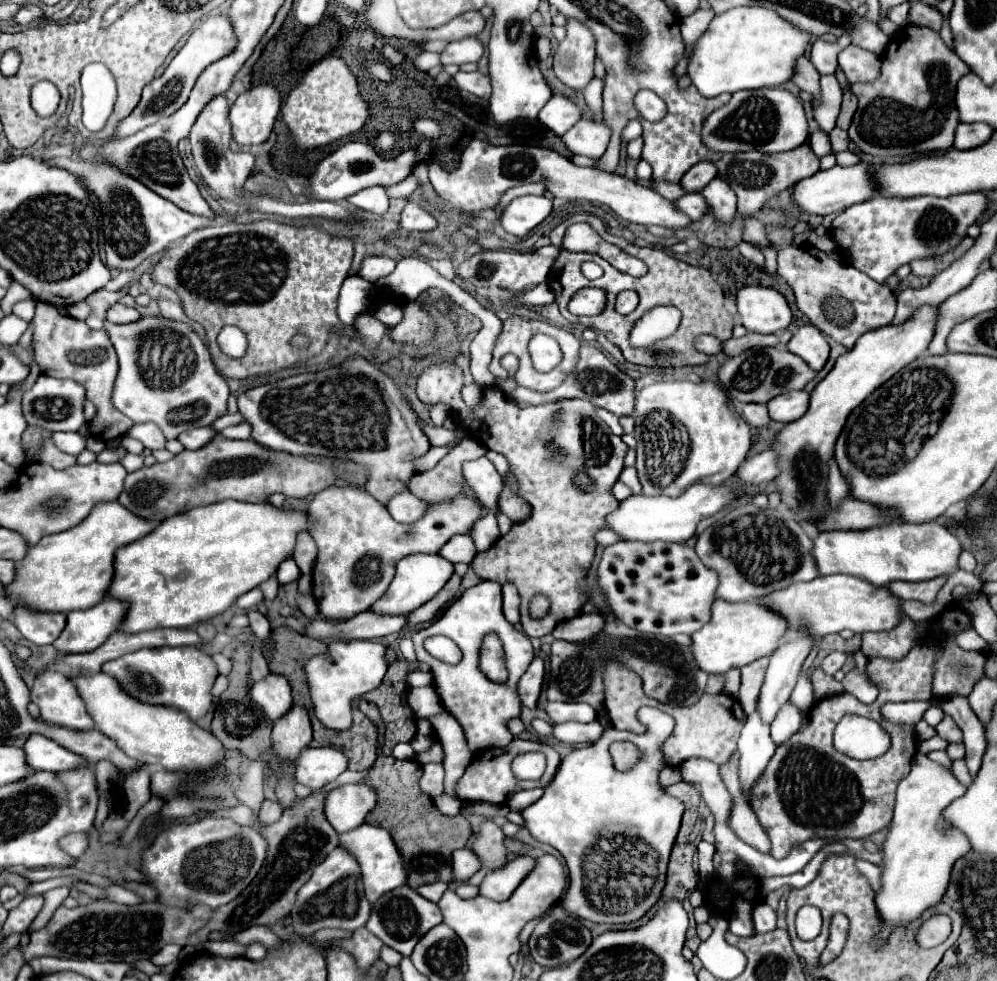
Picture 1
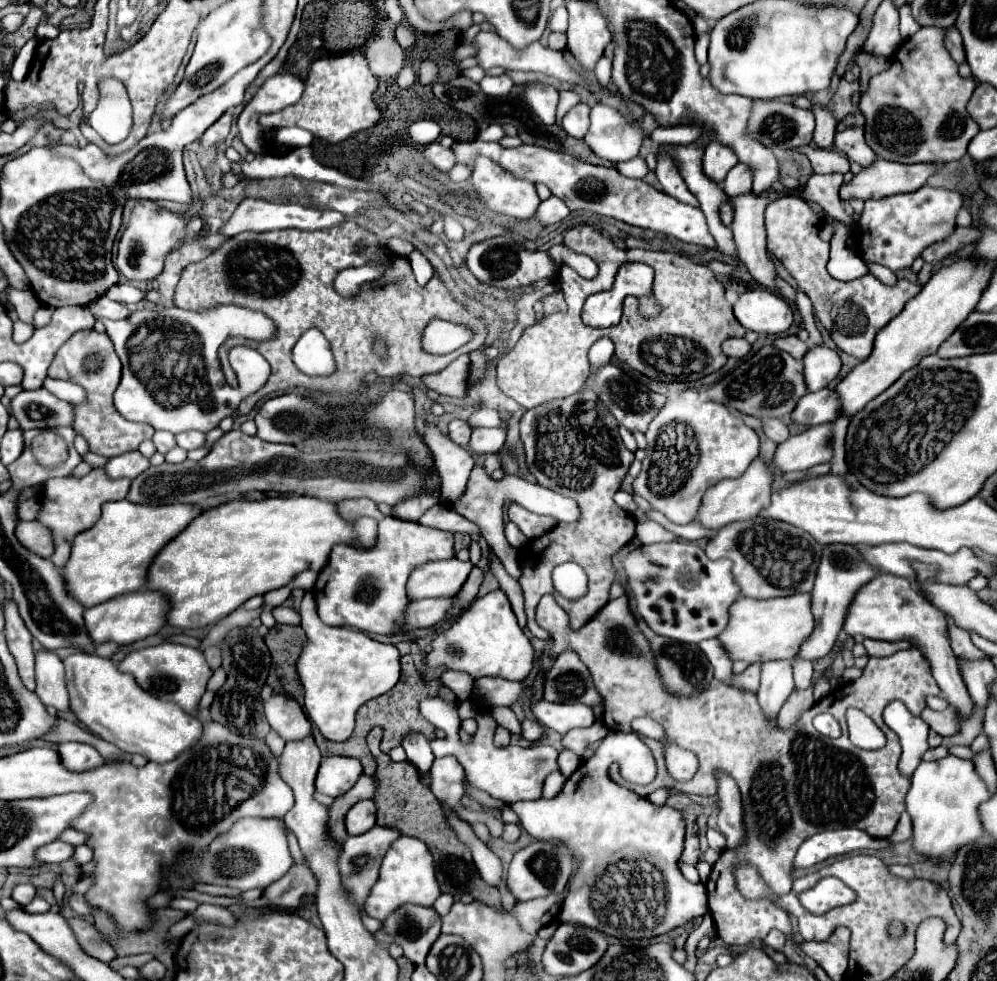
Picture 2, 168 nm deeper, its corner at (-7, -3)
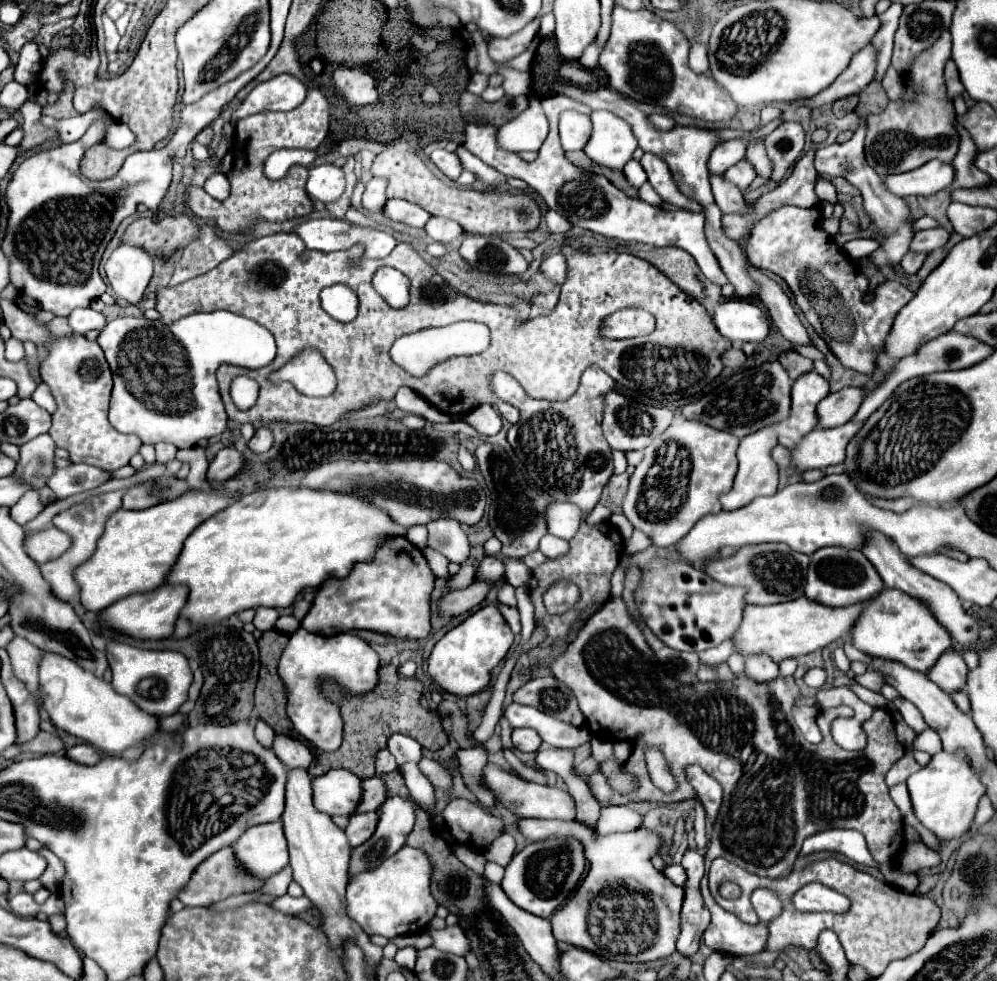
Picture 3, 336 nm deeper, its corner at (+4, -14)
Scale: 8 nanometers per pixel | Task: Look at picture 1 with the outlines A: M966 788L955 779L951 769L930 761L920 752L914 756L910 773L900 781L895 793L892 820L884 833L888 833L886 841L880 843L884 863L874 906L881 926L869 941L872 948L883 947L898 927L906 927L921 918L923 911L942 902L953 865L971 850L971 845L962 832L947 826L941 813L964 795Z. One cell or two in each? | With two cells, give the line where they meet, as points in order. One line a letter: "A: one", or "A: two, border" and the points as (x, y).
A: one

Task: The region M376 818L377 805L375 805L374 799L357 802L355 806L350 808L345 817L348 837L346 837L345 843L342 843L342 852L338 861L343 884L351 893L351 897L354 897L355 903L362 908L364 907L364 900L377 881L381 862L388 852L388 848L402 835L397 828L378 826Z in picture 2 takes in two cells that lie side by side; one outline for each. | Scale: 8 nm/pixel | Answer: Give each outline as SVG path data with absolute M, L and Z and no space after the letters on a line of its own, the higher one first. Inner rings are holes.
M374 799L357 802L345 817L348 835L355 836L368 832L377 825L376 818L377 805L375 805Z
M375 825L371 830L363 834L346 837L345 843L342 843L342 852L339 856L338 867L341 873L341 879L347 891L354 897L355 903L359 907L364 907L364 900L375 881L378 878L381 862L385 857L388 848L395 842L402 833L400 830L390 826Z

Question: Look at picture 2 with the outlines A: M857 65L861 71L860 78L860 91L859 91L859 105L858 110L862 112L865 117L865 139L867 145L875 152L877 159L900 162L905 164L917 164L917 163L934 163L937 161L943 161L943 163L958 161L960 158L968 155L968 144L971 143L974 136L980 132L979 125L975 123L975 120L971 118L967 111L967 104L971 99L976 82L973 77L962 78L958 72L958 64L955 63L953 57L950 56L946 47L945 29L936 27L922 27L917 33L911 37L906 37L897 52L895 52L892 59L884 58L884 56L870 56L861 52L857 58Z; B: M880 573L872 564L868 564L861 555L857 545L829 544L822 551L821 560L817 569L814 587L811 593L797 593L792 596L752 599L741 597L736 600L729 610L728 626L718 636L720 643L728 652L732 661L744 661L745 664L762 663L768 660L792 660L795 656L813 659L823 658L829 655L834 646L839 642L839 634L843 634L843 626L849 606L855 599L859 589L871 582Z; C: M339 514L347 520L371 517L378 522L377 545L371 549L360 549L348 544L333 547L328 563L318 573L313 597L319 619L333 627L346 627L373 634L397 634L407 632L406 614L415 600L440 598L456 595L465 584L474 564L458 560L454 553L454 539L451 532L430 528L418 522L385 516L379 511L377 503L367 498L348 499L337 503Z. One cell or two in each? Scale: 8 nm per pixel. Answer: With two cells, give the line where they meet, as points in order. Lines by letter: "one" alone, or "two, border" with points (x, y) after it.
A: two, border (892, 59), (886, 69), (873, 75), (867, 81), (865, 91), (859, 95)
B: two, border (810, 593), (810, 608), (815, 623), (812, 632), (800, 646), (798, 655)
C: two, border (454, 556), (422, 563), (409, 574), (406, 590), (407, 595), (413, 601)

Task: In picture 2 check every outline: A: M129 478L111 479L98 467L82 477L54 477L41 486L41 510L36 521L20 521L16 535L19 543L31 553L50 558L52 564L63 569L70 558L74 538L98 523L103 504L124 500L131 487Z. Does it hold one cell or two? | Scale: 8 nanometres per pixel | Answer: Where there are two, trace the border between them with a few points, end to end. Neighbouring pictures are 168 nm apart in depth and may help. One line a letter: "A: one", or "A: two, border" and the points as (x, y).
A: two, border (36, 521), (43, 523), (51, 531), (54, 551), (50, 557)

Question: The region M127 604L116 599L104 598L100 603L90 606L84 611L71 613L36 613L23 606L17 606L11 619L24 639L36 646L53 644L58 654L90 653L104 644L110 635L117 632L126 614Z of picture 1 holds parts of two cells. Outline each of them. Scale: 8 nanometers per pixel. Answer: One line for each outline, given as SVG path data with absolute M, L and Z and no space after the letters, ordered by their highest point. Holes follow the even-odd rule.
M104 598L84 611L67 614L66 626L53 642L58 654L90 653L117 632L126 614L127 604Z
M17 606L11 619L24 639L36 646L45 647L53 644L64 630L67 614L36 613Z

